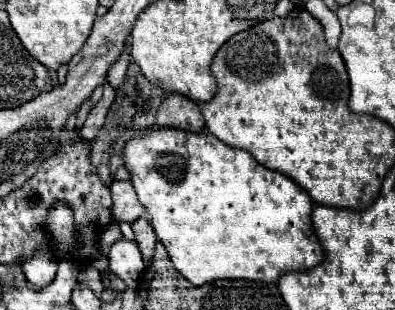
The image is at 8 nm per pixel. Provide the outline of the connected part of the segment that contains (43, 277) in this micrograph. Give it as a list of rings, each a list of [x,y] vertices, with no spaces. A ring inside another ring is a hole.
[[[39,252],[31,262],[25,260],[23,272],[25,272],[25,278],[27,278],[33,286],[45,288],[45,286],[49,286],[51,280],[55,278],[57,262],[55,262],[53,258],[49,258],[47,252]]]

